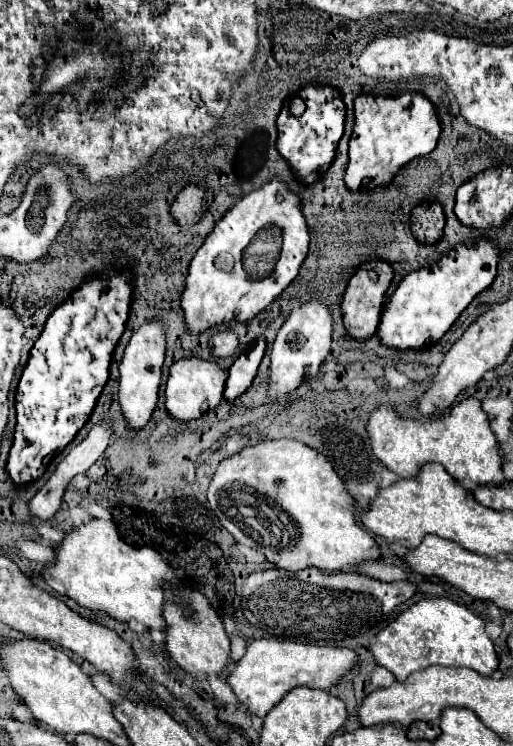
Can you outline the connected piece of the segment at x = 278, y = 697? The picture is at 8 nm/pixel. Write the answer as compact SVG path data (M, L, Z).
M256 639L250 643L246 655L236 663L228 677L232 691L238 695L240 703L256 717L266 717L268 711L282 701L282 697L296 687L312 687L330 691L338 681L356 667L358 653L348 647L330 647L304 641L274 641Z

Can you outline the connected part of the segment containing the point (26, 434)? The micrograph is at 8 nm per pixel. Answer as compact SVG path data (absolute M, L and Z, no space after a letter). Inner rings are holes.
M110 271L102 279L88 279L80 285L78 291L72 293L68 301L54 309L48 317L46 327L30 351L28 365L20 377L16 391L16 433L8 453L6 473L10 481L18 487L24 487L36 479L40 479L54 455L58 455L74 435L88 421L96 399L102 387L108 381L108 365L112 359L112 351L124 333L124 325L130 311L130 295L132 295L132 279L130 271Z

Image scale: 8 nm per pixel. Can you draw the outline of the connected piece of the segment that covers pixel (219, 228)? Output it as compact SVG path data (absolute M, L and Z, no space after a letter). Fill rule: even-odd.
M270 181L250 195L242 197L212 229L204 245L196 251L188 267L186 287L180 297L184 311L184 325L190 335L200 335L216 325L230 323L232 319L244 323L264 311L298 275L298 269L308 253L308 227L300 213L300 201L282 181ZM248 249L248 271L244 269L244 251Z

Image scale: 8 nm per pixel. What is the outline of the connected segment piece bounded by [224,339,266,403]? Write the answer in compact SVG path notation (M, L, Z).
M256 339L252 349L248 349L248 353L240 355L234 361L234 365L228 371L228 379L226 379L226 387L224 387L224 399L226 401L232 403L236 397L240 397L252 385L264 351L266 351L266 341Z

